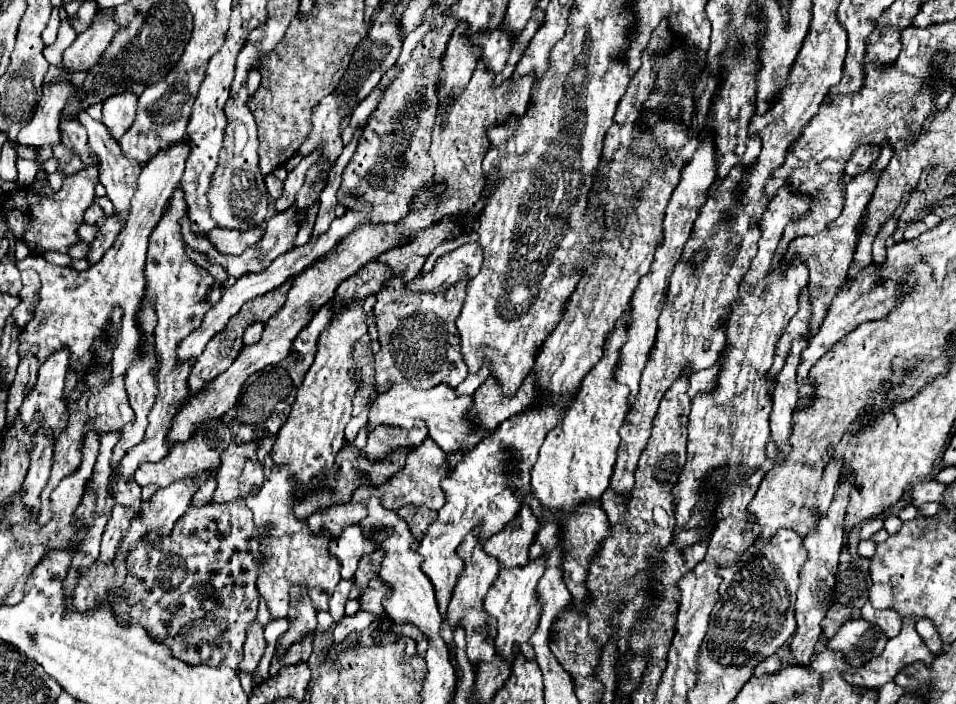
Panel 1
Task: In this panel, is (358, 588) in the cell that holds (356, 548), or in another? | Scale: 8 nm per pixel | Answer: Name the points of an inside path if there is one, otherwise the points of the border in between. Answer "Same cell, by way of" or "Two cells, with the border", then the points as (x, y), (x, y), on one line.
Two cells, with the border (354, 579), (355, 571), (358, 567), (359, 561), (365, 555), (377, 551)

